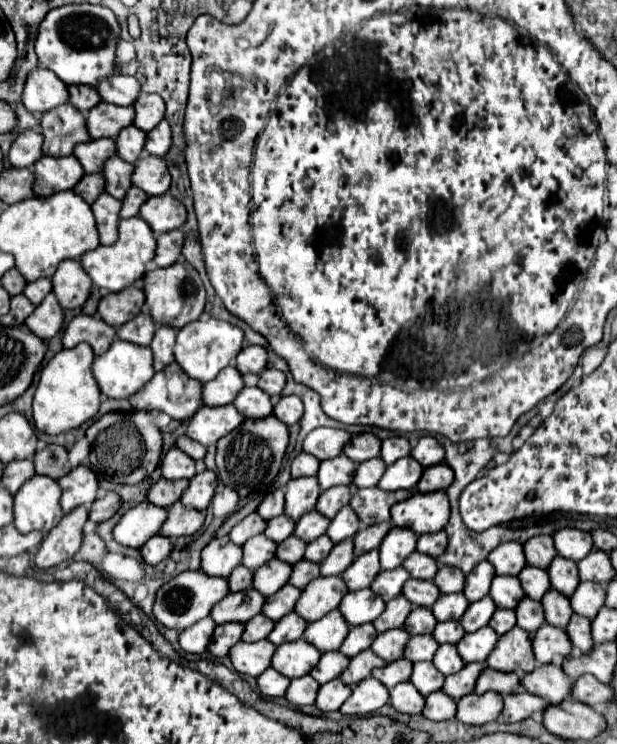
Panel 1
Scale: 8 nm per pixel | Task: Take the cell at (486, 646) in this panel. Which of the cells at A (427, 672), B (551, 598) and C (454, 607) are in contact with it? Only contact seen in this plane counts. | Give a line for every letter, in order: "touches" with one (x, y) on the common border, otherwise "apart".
A: apart
B: apart
C: apart

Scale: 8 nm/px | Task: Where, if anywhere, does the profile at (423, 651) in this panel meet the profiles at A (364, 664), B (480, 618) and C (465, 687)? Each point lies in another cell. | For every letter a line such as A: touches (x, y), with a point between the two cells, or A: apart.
A: apart
B: apart
C: apart

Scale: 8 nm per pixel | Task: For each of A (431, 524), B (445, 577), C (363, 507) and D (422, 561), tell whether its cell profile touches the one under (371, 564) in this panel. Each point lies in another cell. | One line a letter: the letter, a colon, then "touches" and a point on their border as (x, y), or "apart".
A: apart
B: apart
C: apart
D: apart

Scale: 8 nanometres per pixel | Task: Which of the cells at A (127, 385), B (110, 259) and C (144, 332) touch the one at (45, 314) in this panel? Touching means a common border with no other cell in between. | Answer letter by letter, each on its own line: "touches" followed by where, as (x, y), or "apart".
A: apart
B: apart
C: apart

